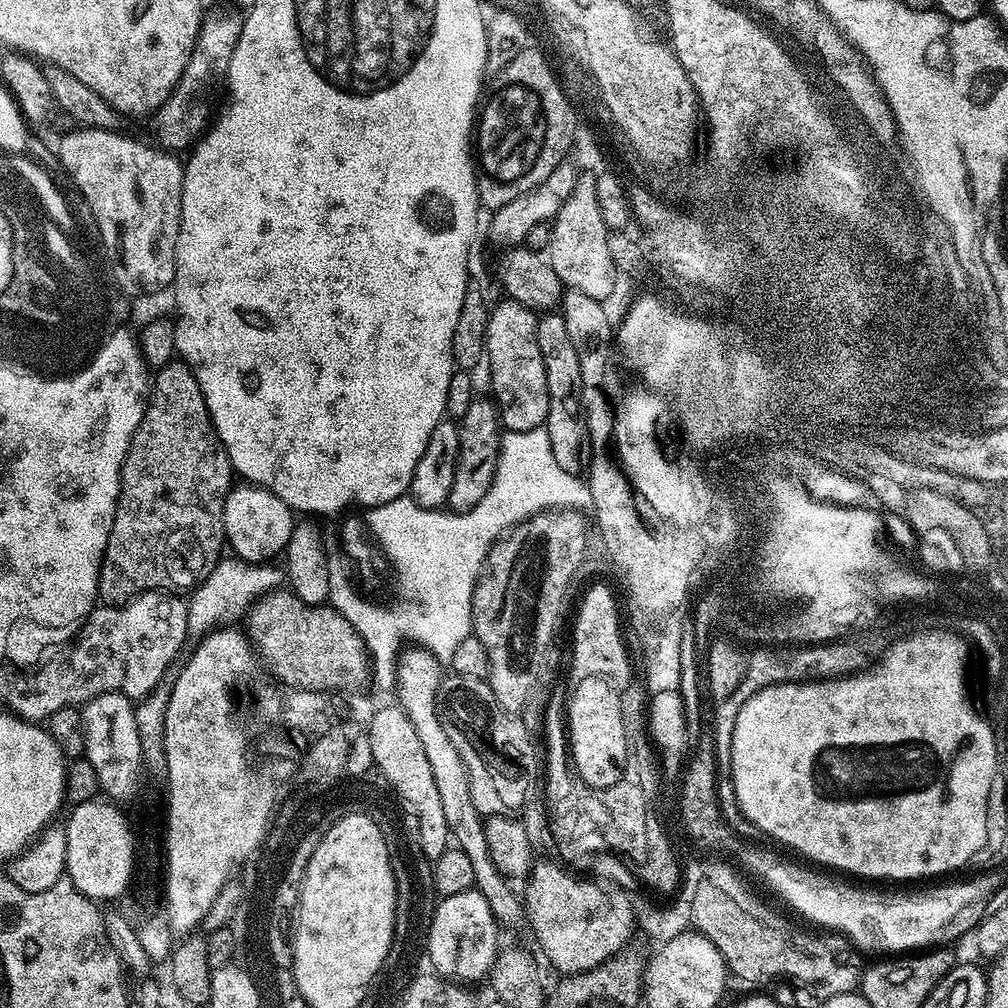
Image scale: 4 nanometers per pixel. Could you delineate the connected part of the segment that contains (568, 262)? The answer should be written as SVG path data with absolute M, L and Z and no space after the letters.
M577 175L574 190L570 190L566 202L560 205L551 226L552 237L546 255L550 266L554 266L554 274L558 274L565 289L581 292L588 298L601 302L608 302L616 288L618 271L607 245L609 228L606 222L602 222L595 175Z

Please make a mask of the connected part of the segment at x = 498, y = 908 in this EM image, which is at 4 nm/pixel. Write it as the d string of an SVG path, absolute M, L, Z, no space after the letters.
M421 646L405 647L396 657L394 693L396 692L397 698L400 699L397 700L398 707L404 711L406 718L410 718L410 722L414 722L414 730L418 734L418 739L422 741L422 750L426 753L426 759L430 761L430 771L434 774L434 787L438 790L438 795L442 801L442 811L448 823L451 839L454 841L455 847L462 850L462 854L467 854L470 857L474 869L475 891L480 892L486 898L486 902L493 914L496 915L497 921L516 920L519 916L521 919L521 897L519 895L512 896L511 890L508 889L510 887L509 881L500 873L498 866L494 866L494 862L490 858L490 848L486 846L484 834L484 820L472 801L472 783L468 777L466 766L462 762L462 754L458 754L454 742L450 742L450 738L446 738L446 730L442 730L440 711L436 709L436 695L442 679L440 669L442 669L442 664L437 660L434 653Z

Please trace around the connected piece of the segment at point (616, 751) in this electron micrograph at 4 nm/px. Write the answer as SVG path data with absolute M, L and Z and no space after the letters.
M601 676L588 677L571 689L572 701L568 704L570 760L574 771L589 789L614 786L624 777L627 765L625 731L620 703L621 693Z

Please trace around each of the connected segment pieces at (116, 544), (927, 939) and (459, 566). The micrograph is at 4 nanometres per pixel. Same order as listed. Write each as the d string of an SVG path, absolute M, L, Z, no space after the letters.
M165 364L155 376L144 417L132 436L132 445L120 471L120 501L116 504L116 517L104 551L104 561L100 563L98 596L108 606L123 606L143 592L195 588L220 563L220 547L224 548L226 544L224 500L234 484L234 469L228 461L228 451L220 442L202 390L187 364Z
M790 870L788 874L780 876L780 882L776 880L771 887L778 896L794 894L798 902L790 904L793 911L804 912L810 921L820 926L844 932L858 949L868 954L878 954L877 956L922 950L941 943L943 928L947 927L948 922L959 911L963 911L968 904L989 901L989 897L1000 890L996 878L991 879L986 874L980 874L974 880L944 884L934 890L926 888L918 893L888 893L872 888L838 886L824 872L818 870L810 878L806 874Z
M543 427L525 432L505 431L501 435L500 456L497 458L492 485L485 497L468 513L456 515L449 510L416 508L413 511L412 525L408 528L408 504L410 508L409 497L403 495L396 500L379 504L377 508L367 509L366 528L367 531L378 534L388 547L388 552L392 552L392 560L396 560L396 568L404 571L407 584L432 584L432 604L436 604L436 612L452 612L452 648L456 649L462 643L462 638L473 635L472 595L493 544L523 520L529 520L540 512L591 509L592 495L587 479L568 474L558 466L554 450L550 450L548 429Z

